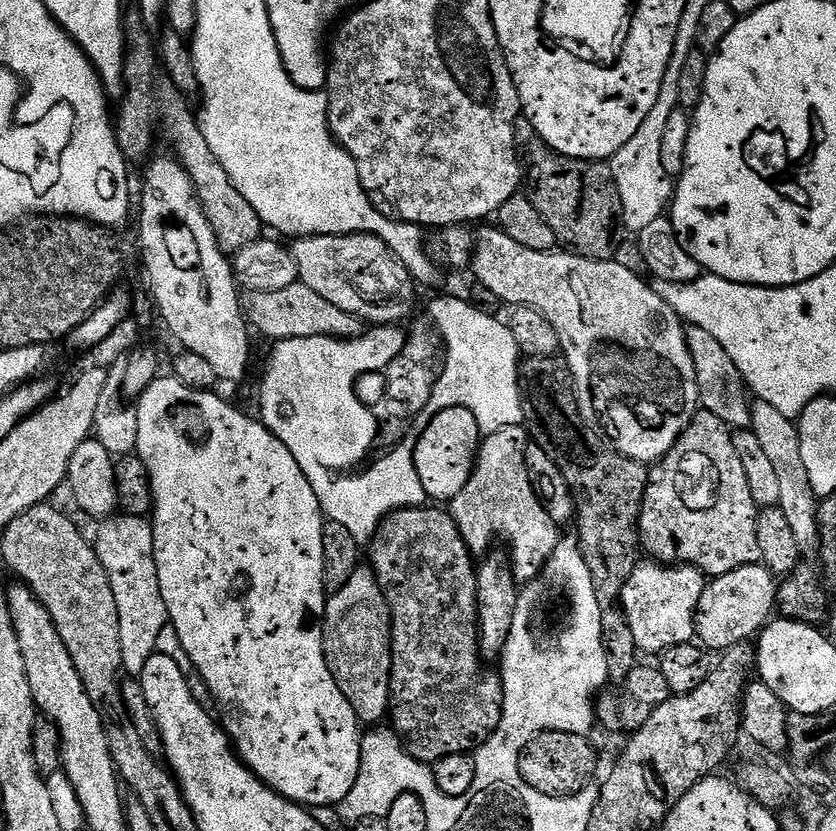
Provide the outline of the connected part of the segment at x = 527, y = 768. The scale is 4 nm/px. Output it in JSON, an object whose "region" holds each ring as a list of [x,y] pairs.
{"region":[[[539,732],[524,748],[520,756],[520,773],[522,778],[534,790],[547,796],[573,796],[589,787],[592,775],[596,772],[596,752],[588,745],[589,737],[579,732]]]}

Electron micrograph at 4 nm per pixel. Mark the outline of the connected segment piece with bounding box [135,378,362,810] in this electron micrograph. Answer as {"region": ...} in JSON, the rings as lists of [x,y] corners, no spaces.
{"region":[[[157,378],[157,380],[141,394],[138,403],[135,405],[135,409],[138,420],[136,452],[140,457],[140,461],[146,466],[146,470],[150,474],[150,482],[152,483],[150,523],[152,525],[152,533],[154,534],[154,562],[158,566],[158,586],[162,586],[162,602],[166,602],[168,623],[172,624],[174,629],[178,632],[178,639],[182,642],[182,647],[186,650],[186,654],[189,655],[190,662],[193,663],[195,668],[195,673],[201,675],[205,680],[209,693],[215,700],[218,716],[219,714],[221,716],[219,716],[219,719],[222,721],[223,727],[226,729],[244,765],[246,765],[258,779],[270,785],[279,796],[285,796],[295,804],[307,806],[312,810],[324,808],[327,804],[338,806],[342,802],[342,798],[346,798],[346,794],[350,794],[350,786],[354,786],[354,778],[358,778],[362,725],[358,717],[354,714],[354,706],[350,706],[350,702],[346,702],[346,694],[342,694],[342,690],[336,685],[336,680],[332,676],[332,670],[328,667],[328,663],[324,657],[324,606],[326,603],[326,593],[324,591],[324,583],[322,582],[322,566],[324,565],[322,562],[322,530],[326,523],[326,517],[320,510],[320,503],[314,494],[314,486],[310,486],[306,474],[302,474],[302,466],[298,466],[298,462],[294,462],[294,454],[290,454],[290,450],[286,450],[286,446],[282,446],[282,442],[278,442],[278,438],[274,438],[272,431],[268,429],[263,422],[257,419],[255,415],[252,415],[252,417],[247,416],[244,412],[239,412],[234,405],[227,404],[220,396],[215,396],[217,394],[215,391],[199,392],[175,378],[164,379],[165,378]]]}

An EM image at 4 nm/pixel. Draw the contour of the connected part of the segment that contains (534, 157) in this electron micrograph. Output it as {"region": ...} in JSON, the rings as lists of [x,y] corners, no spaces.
{"region":[[[523,118],[514,122],[514,146],[523,172],[522,180],[526,185],[526,195],[530,198],[530,202],[534,202],[534,210],[538,210],[538,214],[542,214],[546,222],[550,222],[550,230],[554,230],[557,245],[563,246],[569,252],[575,252],[577,256],[585,256],[591,260],[613,259],[612,239],[616,236],[616,224],[618,228],[621,214],[620,195],[612,177],[611,167],[604,162],[561,156],[536,133],[531,122]]]}

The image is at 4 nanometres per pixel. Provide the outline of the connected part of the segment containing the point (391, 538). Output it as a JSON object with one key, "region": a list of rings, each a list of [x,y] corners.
{"region":[[[421,506],[418,508],[400,508],[385,516],[375,536],[370,541],[372,548],[372,573],[378,578],[378,586],[388,603],[392,615],[392,673],[390,674],[390,727],[400,737],[409,756],[416,760],[435,762],[447,755],[462,755],[475,753],[480,745],[485,744],[492,736],[502,718],[502,702],[504,701],[504,687],[500,681],[499,671],[492,672],[480,655],[480,627],[478,626],[478,606],[476,605],[476,569],[473,553],[469,552],[458,526],[452,520],[451,511],[444,512],[440,506]]]}

